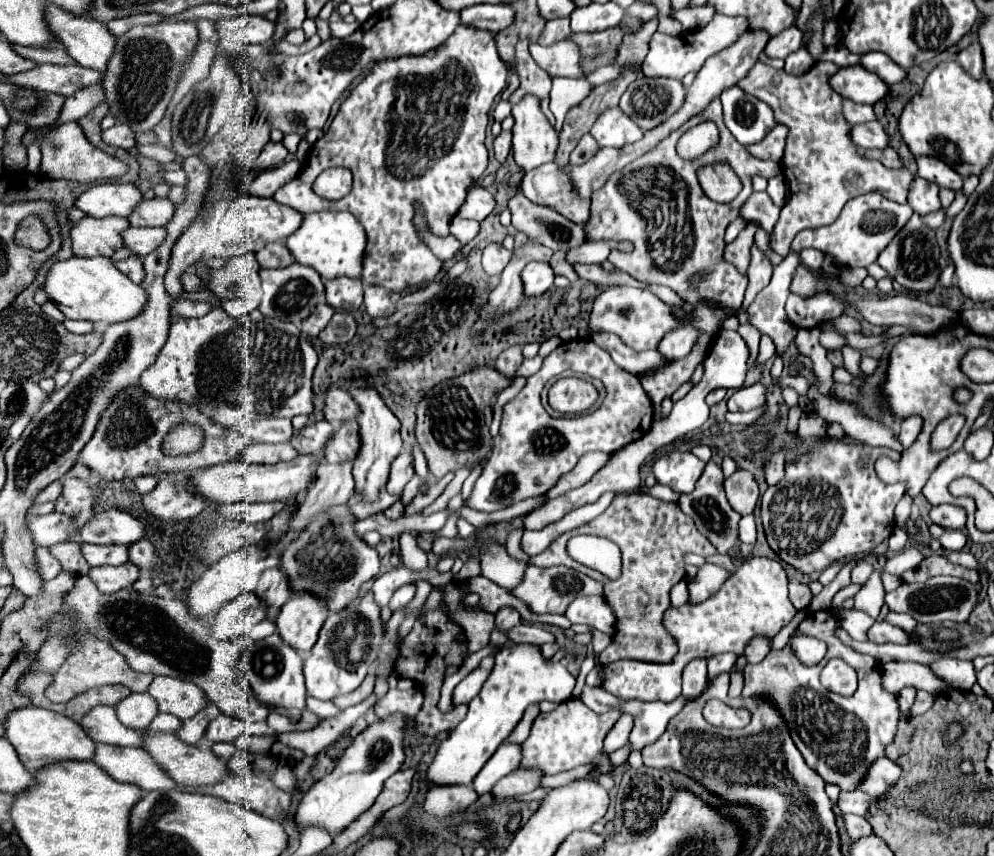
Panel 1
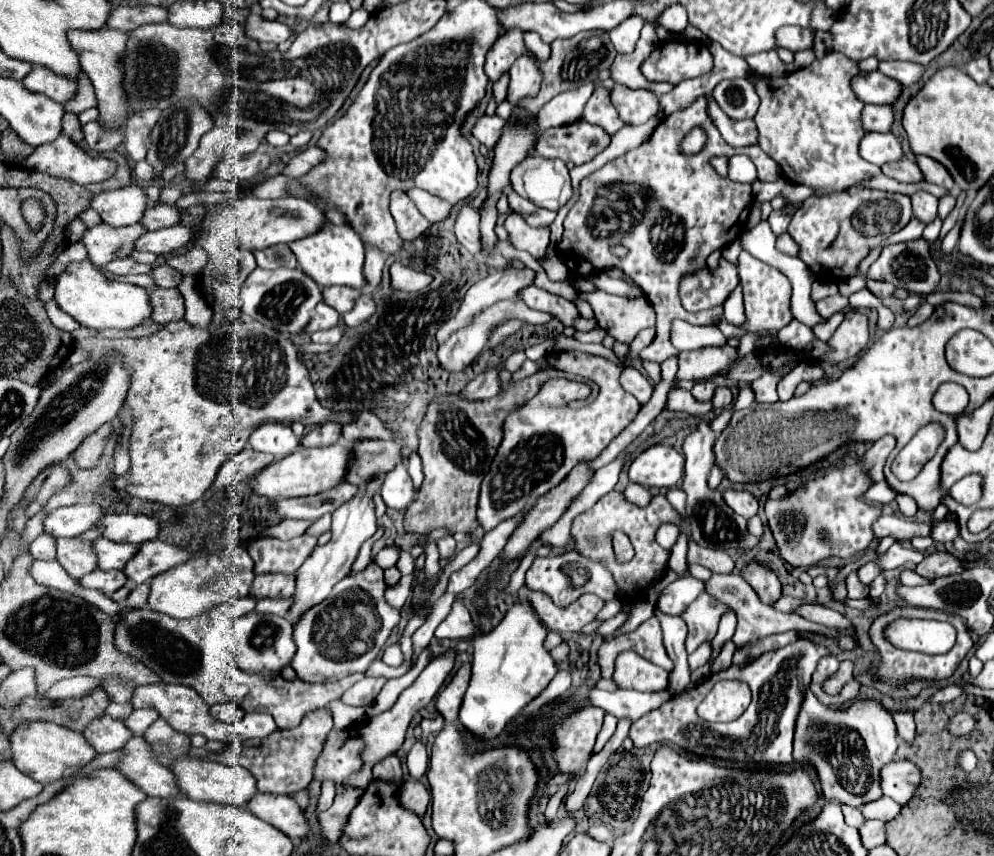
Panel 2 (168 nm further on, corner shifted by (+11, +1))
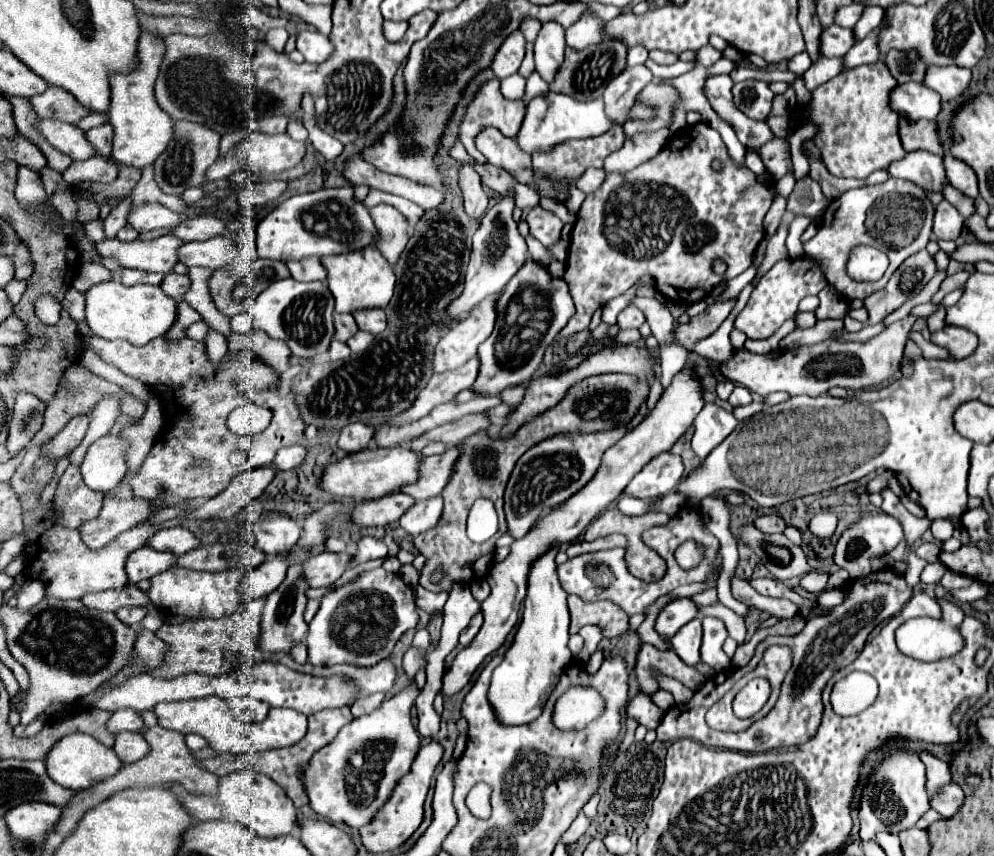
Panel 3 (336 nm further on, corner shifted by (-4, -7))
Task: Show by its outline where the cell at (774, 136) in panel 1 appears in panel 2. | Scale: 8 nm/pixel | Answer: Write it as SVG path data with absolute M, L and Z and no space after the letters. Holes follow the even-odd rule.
M709 97L709 115L713 117L721 137L733 145L733 147L749 147L749 145L757 145L759 137L757 137L757 125L753 119L745 119L745 121L733 121L729 119L719 107L717 103Z

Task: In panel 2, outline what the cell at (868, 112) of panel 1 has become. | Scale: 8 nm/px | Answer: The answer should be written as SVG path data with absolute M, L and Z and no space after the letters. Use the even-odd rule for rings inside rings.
M865 105L863 113L861 113L861 123L865 125L865 131L887 133L893 125L893 111L891 111L891 107Z

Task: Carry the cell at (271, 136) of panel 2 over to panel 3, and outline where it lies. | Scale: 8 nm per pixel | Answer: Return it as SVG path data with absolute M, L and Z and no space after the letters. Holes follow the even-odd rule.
M290 121L288 123L288 133L292 135L292 139L296 141L306 141L308 139L308 131L300 121Z

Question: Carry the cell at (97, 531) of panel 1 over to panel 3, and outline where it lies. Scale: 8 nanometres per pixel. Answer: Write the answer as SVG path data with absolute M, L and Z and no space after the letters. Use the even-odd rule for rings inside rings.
M172 527L172 529L162 529L154 537L150 537L148 545L156 551L168 551L174 555L184 555L196 547L200 547L200 539L194 537L192 531L184 527Z

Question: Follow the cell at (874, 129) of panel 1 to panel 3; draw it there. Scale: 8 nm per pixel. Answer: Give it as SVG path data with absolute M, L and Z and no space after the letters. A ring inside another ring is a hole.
M928 151L908 153L904 159L894 161L888 171L892 177L914 181L920 187L924 187L928 191L936 191L936 193L940 189L944 189L944 185L948 185L942 157L932 155Z

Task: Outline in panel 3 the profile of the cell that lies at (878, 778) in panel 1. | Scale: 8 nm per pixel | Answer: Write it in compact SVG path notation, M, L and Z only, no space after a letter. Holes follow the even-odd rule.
M952 783L952 785L946 785L942 791L944 793L936 795L936 797L930 797L932 809L936 809L938 813L942 813L944 817L952 817L964 805L964 789Z

